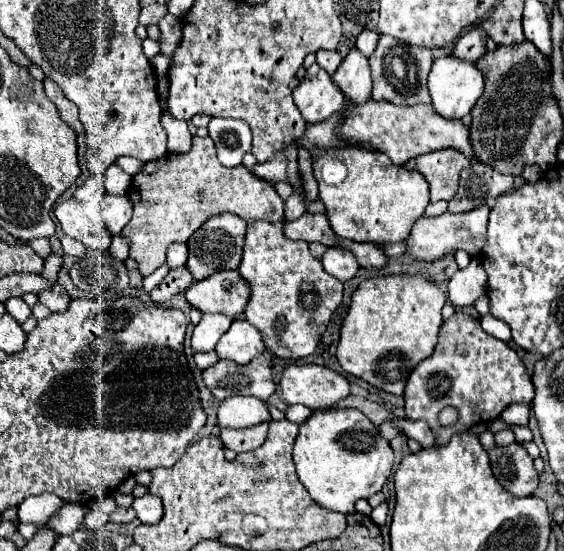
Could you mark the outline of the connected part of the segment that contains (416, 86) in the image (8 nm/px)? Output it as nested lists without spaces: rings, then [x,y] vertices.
[[[380,36],[378,46],[374,54],[368,58],[374,78],[374,90],[372,100],[384,100],[392,104],[422,104],[430,102],[426,78],[432,66],[432,52],[428,48],[416,48],[410,44],[404,44],[402,40],[396,40],[394,36]]]

